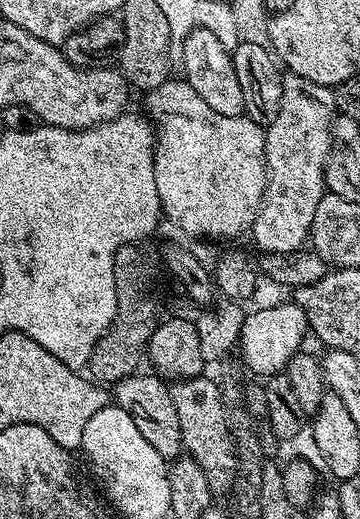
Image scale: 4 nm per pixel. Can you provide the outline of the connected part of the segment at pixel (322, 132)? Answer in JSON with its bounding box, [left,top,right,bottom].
[249,73,337,255]

